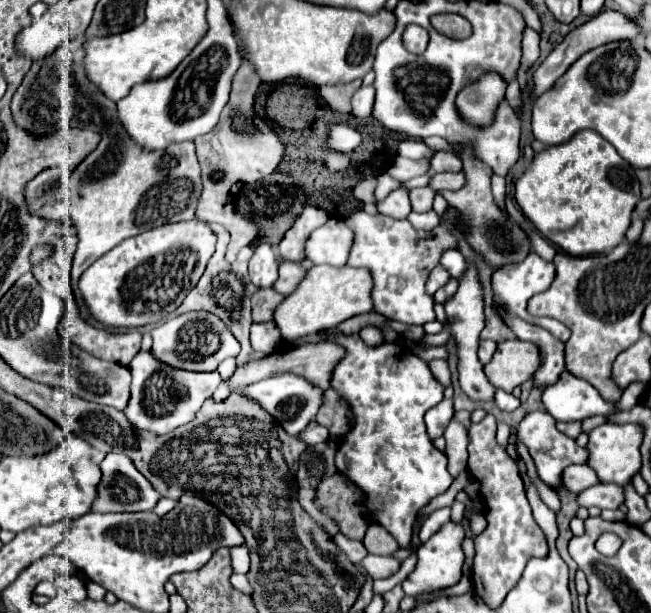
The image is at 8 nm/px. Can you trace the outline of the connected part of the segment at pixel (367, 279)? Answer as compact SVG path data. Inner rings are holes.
M314 266L308 270L308 276L300 286L286 296L286 300L276 308L274 320L282 332L284 342L294 342L300 336L322 332L338 326L340 322L366 314L372 310L372 274L364 268L332 268L332 266Z

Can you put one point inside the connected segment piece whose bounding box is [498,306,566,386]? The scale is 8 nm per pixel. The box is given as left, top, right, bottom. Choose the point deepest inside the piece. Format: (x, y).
(552, 350)

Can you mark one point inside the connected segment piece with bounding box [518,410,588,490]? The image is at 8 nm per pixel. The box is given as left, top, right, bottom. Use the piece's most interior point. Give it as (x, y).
(552, 451)

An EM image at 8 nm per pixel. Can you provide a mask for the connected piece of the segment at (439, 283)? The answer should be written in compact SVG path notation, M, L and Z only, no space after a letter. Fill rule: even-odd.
M440 266L434 268L432 274L430 274L430 278L428 278L428 284L426 284L428 294L434 294L438 288L442 288L444 284L448 284L448 278L450 278L450 274L444 268L440 268Z

